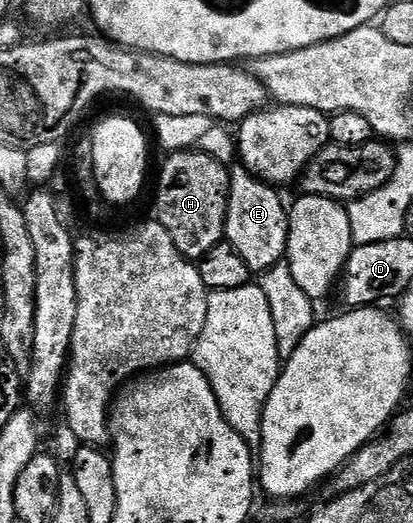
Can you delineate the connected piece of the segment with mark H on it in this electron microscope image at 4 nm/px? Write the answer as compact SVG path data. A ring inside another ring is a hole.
M198 150L172 152L159 172L159 189L155 192L154 219L165 230L182 256L192 262L203 259L209 250L224 243L226 230L228 165Z

